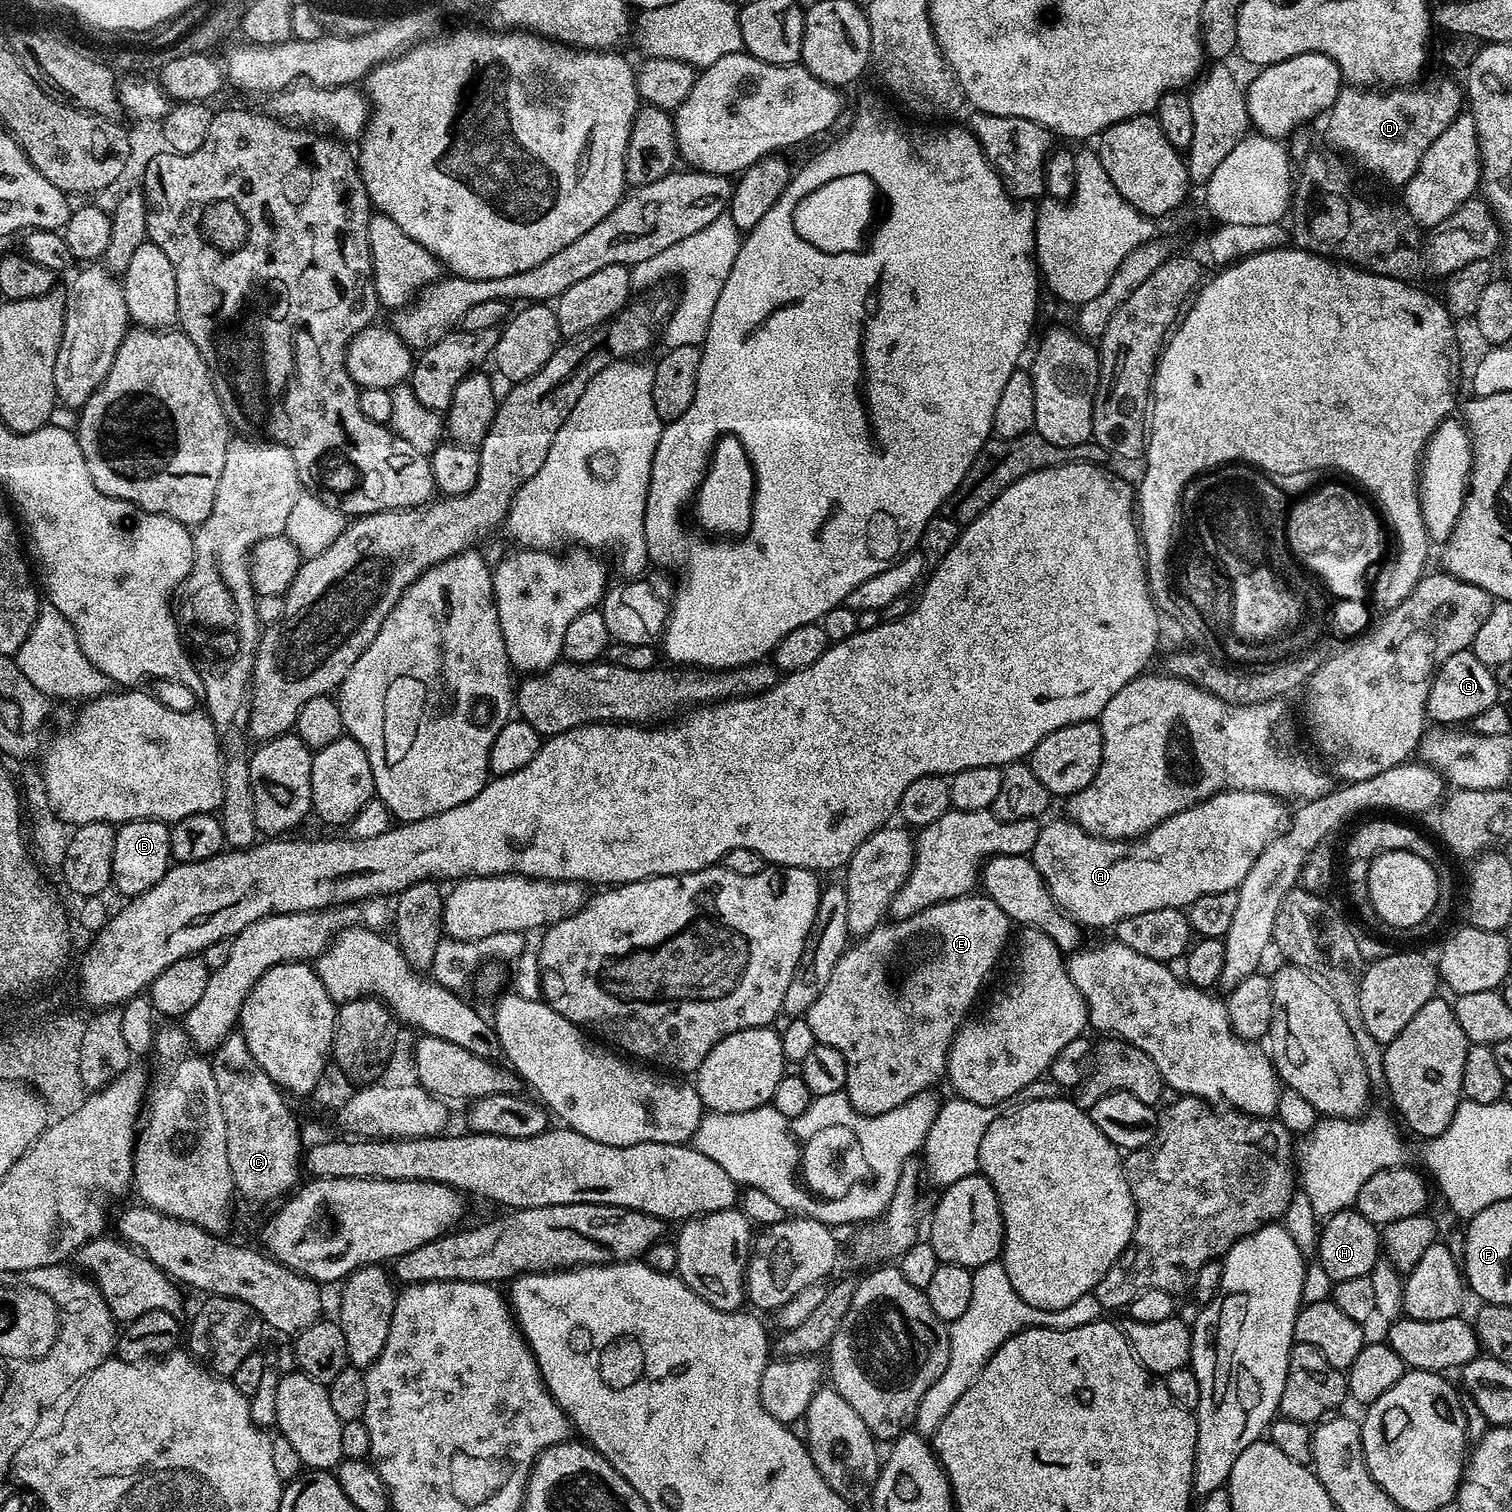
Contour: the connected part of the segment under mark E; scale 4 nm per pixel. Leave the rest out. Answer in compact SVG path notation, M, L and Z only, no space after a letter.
M969 894L959 896L953 900L947 900L941 904L931 904L929 908L918 910L901 920L893 919L892 924L881 922L872 933L859 937L846 951L842 958L838 958L838 966L834 966L834 974L830 974L830 982L822 989L822 995L816 999L814 1006L810 1006L807 1014L807 1022L810 1030L814 1030L816 1043L834 1046L842 1058L846 1058L846 1082L844 1092L848 1101L856 1107L863 1116L881 1116L886 1110L894 1110L905 1104L910 1098L918 1094L935 1089L939 1080L945 1079L948 1071L948 1051L952 1045L954 1034L965 1020L969 1019L972 1003L988 976L988 971L1000 960L1004 947L1008 944L1008 928L1010 921L1008 915L1002 910L1002 906L994 903L989 896L983 894Z

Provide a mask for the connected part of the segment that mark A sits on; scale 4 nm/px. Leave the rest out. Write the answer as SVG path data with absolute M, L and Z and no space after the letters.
M1225 790L1166 818L1166 822L1135 840L1104 840L1101 836L1084 832L1082 826L1071 818L1052 820L1041 827L1030 859L1038 874L1042 874L1054 902L1071 920L1085 929L1111 929L1122 922L1122 918L1130 918L1130 914L1167 908L1184 910L1206 894L1235 892L1246 874L1250 874L1250 866L1254 866L1258 854L1262 854L1267 844L1285 827L1283 806L1277 797L1265 792Z

